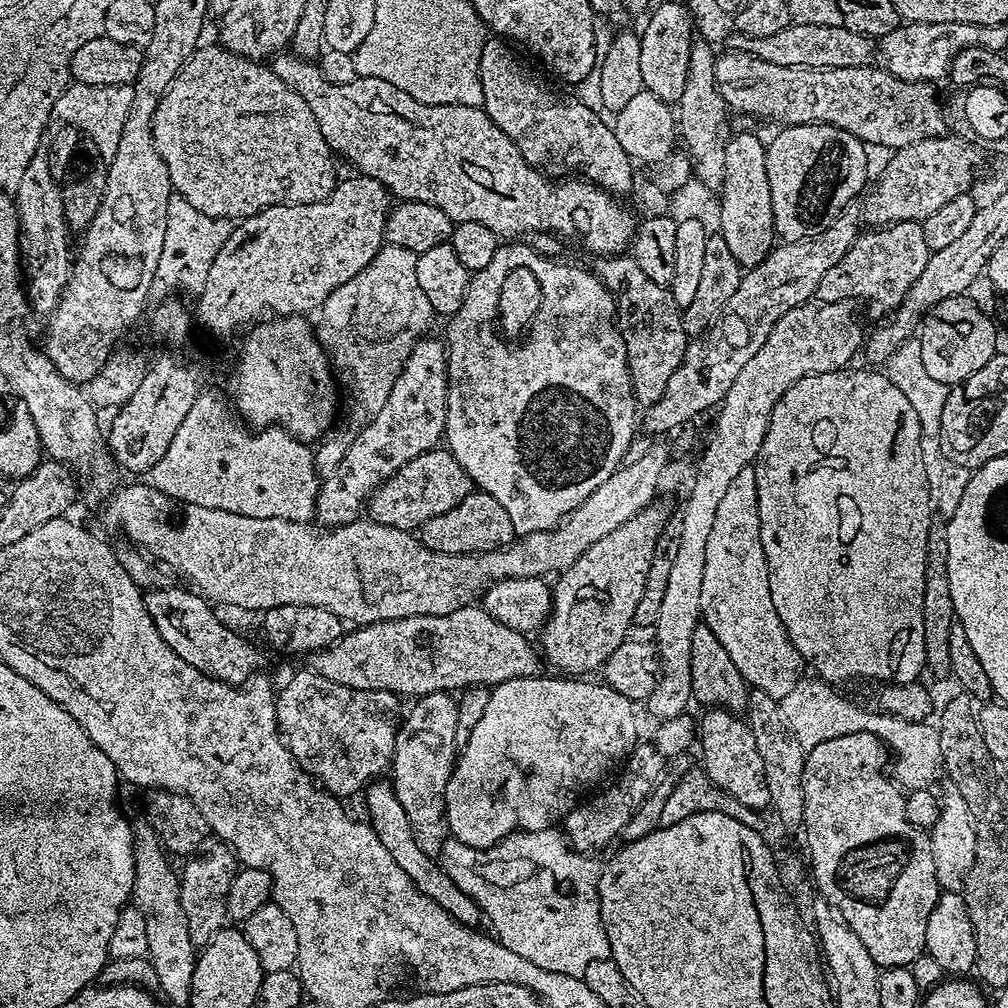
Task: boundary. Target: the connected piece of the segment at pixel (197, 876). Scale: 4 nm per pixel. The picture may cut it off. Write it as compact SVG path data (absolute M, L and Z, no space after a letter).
M212 842L199 854L191 857L185 864L188 865L184 869L181 867L178 872L180 878L180 901L182 902L182 910L186 914L186 926L190 926L192 944L199 950L208 945L210 938L214 938L214 934L218 934L218 930L225 927L226 921L229 919L228 895L230 894L230 882L234 882L236 877L238 861L227 844Z

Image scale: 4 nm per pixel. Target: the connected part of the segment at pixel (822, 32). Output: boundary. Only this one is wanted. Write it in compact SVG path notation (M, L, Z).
M793 22L786 30L764 38L747 38L742 44L743 51L774 62L774 66L798 66L799 68L862 68L874 60L873 37L854 34L854 30L838 26L810 26Z

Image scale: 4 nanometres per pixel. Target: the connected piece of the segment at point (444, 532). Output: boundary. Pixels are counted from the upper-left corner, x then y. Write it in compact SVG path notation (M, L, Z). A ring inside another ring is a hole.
M474 490L462 502L458 502L456 508L446 510L446 514L438 514L436 518L430 518L418 529L418 539L425 548L431 552L451 552L459 554L462 552L488 552L492 548L503 548L505 544L512 543L514 533L510 518L506 515L506 510L498 506L498 502L490 494Z

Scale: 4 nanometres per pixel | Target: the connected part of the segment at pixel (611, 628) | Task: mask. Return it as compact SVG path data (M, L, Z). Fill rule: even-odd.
M657 498L651 504L647 504L638 514L634 514L634 518L630 518L630 522L622 522L622 526L618 526L618 530L610 530L610 534L606 534L606 538L598 538L598 542L594 542L594 546L590 546L590 550L586 550L575 562L563 572L555 577L556 584L552 588L552 613L548 615L544 622L543 628L539 629L538 639L539 647L542 649L542 656L545 661L548 660L553 664L555 671L560 674L567 674L572 678L580 678L585 674L592 674L592 671L603 669L605 662L610 658L610 654L623 644L624 640L629 639L630 632L628 627L633 627L634 610L638 610L638 602L642 598L642 590L646 586L646 574L650 574L650 558L654 558L654 546L658 542L658 538L662 534L662 530L666 526L666 522L672 517L674 511L673 505L667 504L663 498Z

